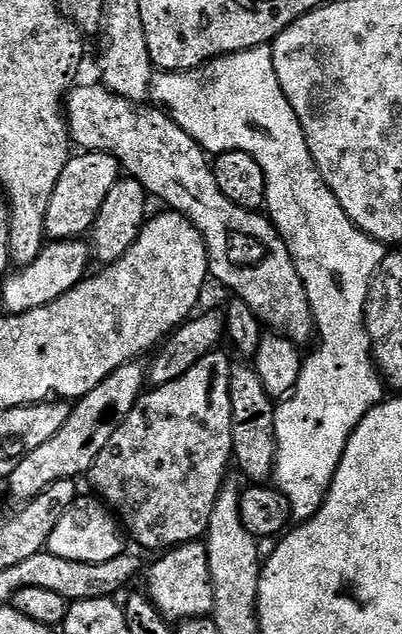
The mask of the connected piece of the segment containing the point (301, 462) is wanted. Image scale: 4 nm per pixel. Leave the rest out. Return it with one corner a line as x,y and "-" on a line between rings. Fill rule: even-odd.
265,45
263,47
255,47
254,49
246,49
245,51
235,51
232,55
222,55
220,58
213,59
211,63
195,71
157,70
152,77
148,99
150,100
151,106
163,111
179,127
186,129
186,133
190,133
192,140
199,147
203,147
205,152
212,153
217,149
223,149
226,151
250,153
254,157
254,161
258,161
258,165
262,165
262,173
266,173
266,197
264,198
266,214
271,219
273,225
276,226
276,231
284,238
285,245
288,246
288,251
292,255
294,265
298,269
298,277
302,277
302,281
304,282
304,288
310,301
312,316
316,322
315,338
318,340
315,344
315,347
317,346
316,352
309,359
307,356
301,362
300,376
296,382
296,387
291,395
287,396
277,406
276,416
274,417
274,433
276,434
277,440
284,441
284,439
288,439
288,479
279,480
278,486
280,492
290,501
293,520
303,521
312,519
318,513
320,506
324,504
326,493
334,481
334,473
342,461
342,453
346,449
346,441
350,441
350,437
354,433
354,429
362,421
362,417
366,417
370,413
370,409
374,409
379,403
383,403
386,398
386,384
372,358
372,342
368,337
368,330
364,324
364,306
368,304
368,286
372,283
372,278
378,269
378,265
384,260
386,254
385,244
379,243
376,239
372,239
366,233
362,233
362,229
358,229
354,225
354,221
350,221
350,217
346,217
346,209
342,209
342,205
338,205
338,197
334,197
334,193
326,185
322,173
316,168
316,162
310,153
306,137
302,133
302,125
298,121
298,117
294,113
290,101
286,101
286,93
282,93
282,85
278,85
278,73
274,73
274,57
272,56
271,46

